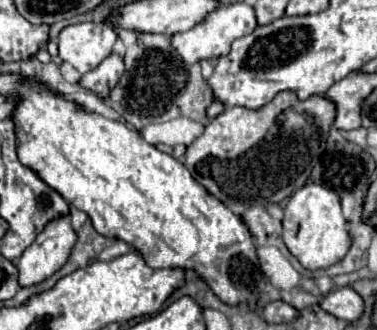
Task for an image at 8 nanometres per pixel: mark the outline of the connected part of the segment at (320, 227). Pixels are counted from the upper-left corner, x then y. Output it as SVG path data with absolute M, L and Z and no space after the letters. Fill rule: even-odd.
M307 183L301 189L297 189L285 207L283 241L291 255L295 255L297 261L309 271L325 269L339 263L353 243L347 219L341 211L339 195L317 183Z

